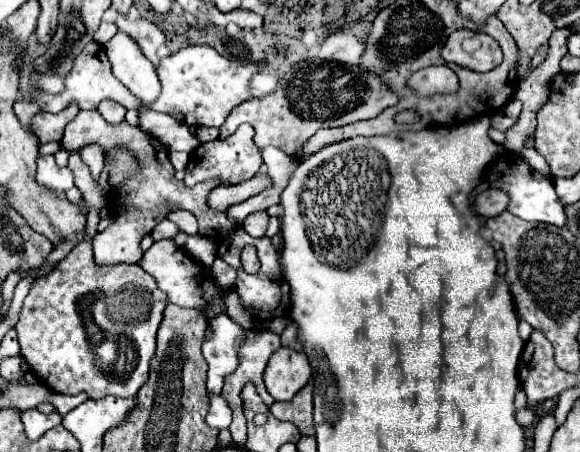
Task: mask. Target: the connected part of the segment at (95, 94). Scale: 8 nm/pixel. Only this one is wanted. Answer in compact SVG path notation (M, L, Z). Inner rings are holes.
M97 42L87 44L85 50L75 58L75 64L73 64L71 72L65 76L65 90L63 90L61 94L47 94L47 92L43 92L43 90L31 80L31 74L33 74L33 70L35 70L33 62L35 62L41 54L47 54L47 46L43 46L43 44L37 44L35 52L31 52L29 48L23 48L23 50L19 52L19 56L21 56L19 92L21 92L25 98L33 100L43 112L61 112L61 110L67 108L67 104L71 104L71 102L77 102L81 110L95 110L95 108L99 106L99 102L101 102L101 100L107 100L107 98L109 98L109 100L115 100L115 102L119 102L119 104L123 104L125 108L133 108L133 110L141 110L141 108L143 108L141 100L135 98L135 96L113 76L111 64L109 64L109 60L107 60L107 56L105 56L105 52L103 52L103 46L99 46Z

